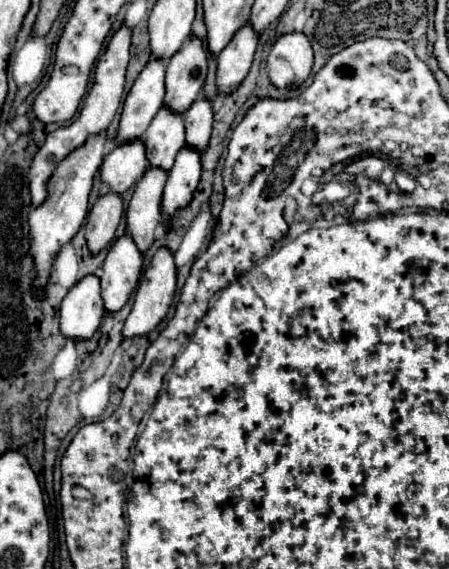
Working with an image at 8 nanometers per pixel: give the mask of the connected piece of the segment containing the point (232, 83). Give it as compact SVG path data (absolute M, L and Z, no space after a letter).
M247 22L241 30L237 30L233 42L221 50L217 58L217 88L221 92L233 92L243 82L251 68L257 42L259 34Z

